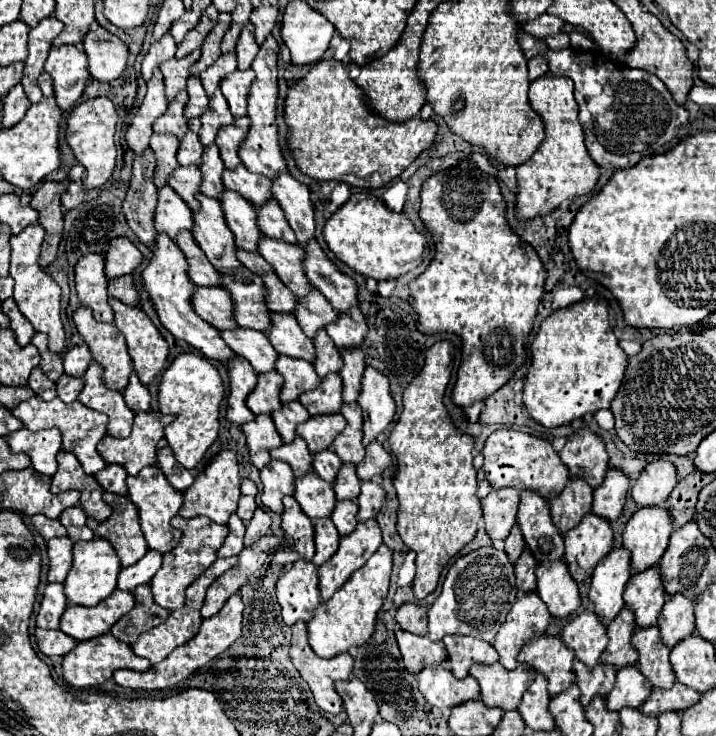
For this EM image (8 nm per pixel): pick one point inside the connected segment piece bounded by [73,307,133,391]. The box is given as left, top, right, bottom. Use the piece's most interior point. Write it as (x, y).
(107, 345)

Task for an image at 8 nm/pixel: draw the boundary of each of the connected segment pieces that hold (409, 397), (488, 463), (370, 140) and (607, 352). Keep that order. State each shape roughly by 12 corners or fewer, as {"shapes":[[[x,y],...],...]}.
{"shapes":[[[435,343],[389,435],[415,599],[481,523],[473,437]],[[497,429],[483,447],[493,489],[563,491],[569,471],[549,441]],[[313,65],[285,125],[301,173],[383,187],[437,125],[389,123],[347,67]],[[607,303],[553,311],[523,405],[543,427],[609,409],[627,355]]]}

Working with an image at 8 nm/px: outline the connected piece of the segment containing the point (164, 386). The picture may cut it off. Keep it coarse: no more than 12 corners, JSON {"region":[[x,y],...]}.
{"region":[[197,353],[161,375],[173,457],[193,469],[219,433],[223,385]]}

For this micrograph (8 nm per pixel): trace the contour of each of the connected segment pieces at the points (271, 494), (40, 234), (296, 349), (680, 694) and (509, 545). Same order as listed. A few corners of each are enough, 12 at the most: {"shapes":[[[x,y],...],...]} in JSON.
{"shapes":[[[283,461],[261,469],[261,503],[283,511],[283,497],[293,495],[295,475]],[[45,231],[11,237],[13,299],[53,353],[65,349],[61,289],[37,265]],[[271,311],[267,339],[281,355],[315,361],[293,315]],[[675,683],[669,691],[653,689],[639,707],[643,715],[685,711],[699,693]],[[515,525],[505,539],[507,557],[517,563],[519,553],[525,549],[523,533]]]}

